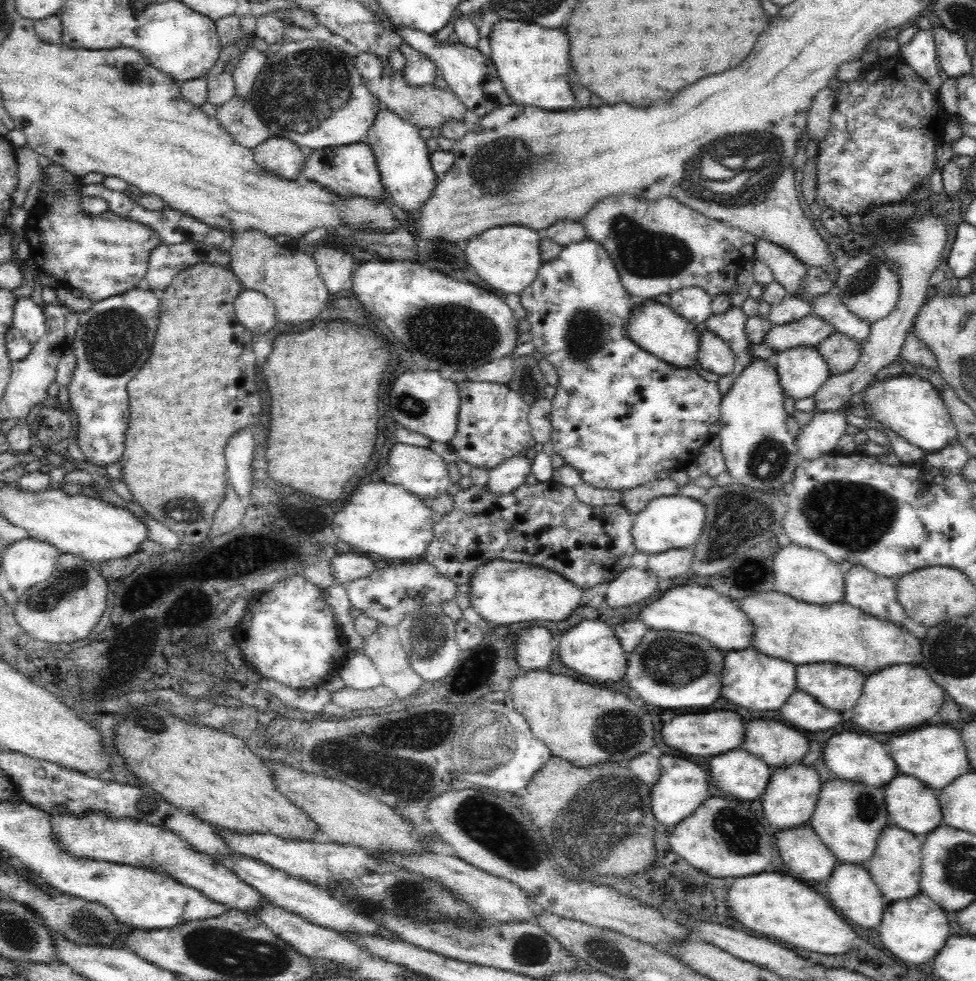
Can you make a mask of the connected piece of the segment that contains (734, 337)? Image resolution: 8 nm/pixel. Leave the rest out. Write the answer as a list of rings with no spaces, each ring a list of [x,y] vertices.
[[[730,306],[722,313],[710,313],[701,329],[718,336],[735,352],[736,368],[739,371],[752,362],[753,356],[746,353],[750,342],[744,335],[744,322],[747,315],[741,307]]]

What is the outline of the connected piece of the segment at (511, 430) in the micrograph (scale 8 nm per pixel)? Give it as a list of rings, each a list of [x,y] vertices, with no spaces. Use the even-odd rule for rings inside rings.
[[[468,380],[457,384],[460,402],[458,404],[457,428],[449,448],[456,450],[457,458],[472,467],[496,468],[502,460],[516,456],[528,446],[531,426],[527,414],[528,404],[519,392],[508,384]]]

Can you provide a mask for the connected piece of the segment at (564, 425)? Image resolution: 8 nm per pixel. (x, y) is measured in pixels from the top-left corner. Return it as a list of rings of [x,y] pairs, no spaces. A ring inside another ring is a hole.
[[[584,240],[563,246],[558,258],[542,263],[533,282],[519,296],[522,308],[525,310],[524,319],[530,322],[528,332],[531,338],[530,342],[534,345],[534,351],[542,354],[542,358],[546,359],[558,373],[558,384],[554,386],[556,392],[551,399],[550,440],[554,452],[562,457],[564,465],[575,468],[580,473],[581,479],[594,488],[624,491],[656,479],[656,473],[660,470],[684,470],[689,464],[697,462],[699,448],[710,443],[711,427],[720,420],[721,397],[718,393],[718,384],[706,381],[694,369],[676,368],[674,365],[665,363],[653,354],[642,350],[633,340],[629,339],[626,325],[631,319],[631,313],[637,302],[624,289],[617,268],[609,257],[609,252],[606,252],[601,244]]]

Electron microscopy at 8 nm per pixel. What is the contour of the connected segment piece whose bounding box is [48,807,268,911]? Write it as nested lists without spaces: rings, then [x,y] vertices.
[[[53,808],[48,812],[53,839],[58,845],[75,857],[93,858],[97,861],[109,861],[114,864],[145,866],[164,870],[176,882],[193,889],[198,889],[210,900],[224,904],[239,911],[256,911],[268,901],[256,889],[250,887],[238,875],[216,862],[216,859],[187,846],[182,838],[166,827],[154,827],[132,818],[112,819],[110,815],[92,814],[76,816],[63,814]]]

